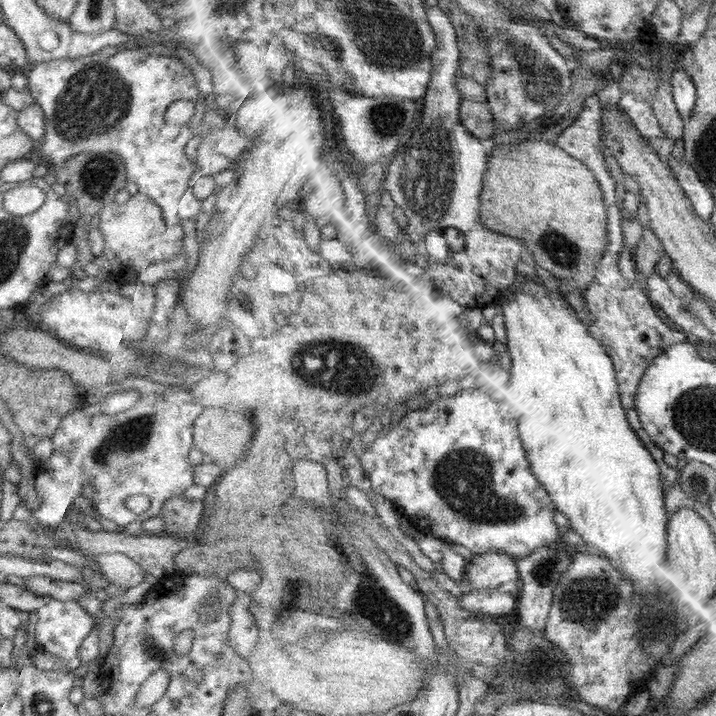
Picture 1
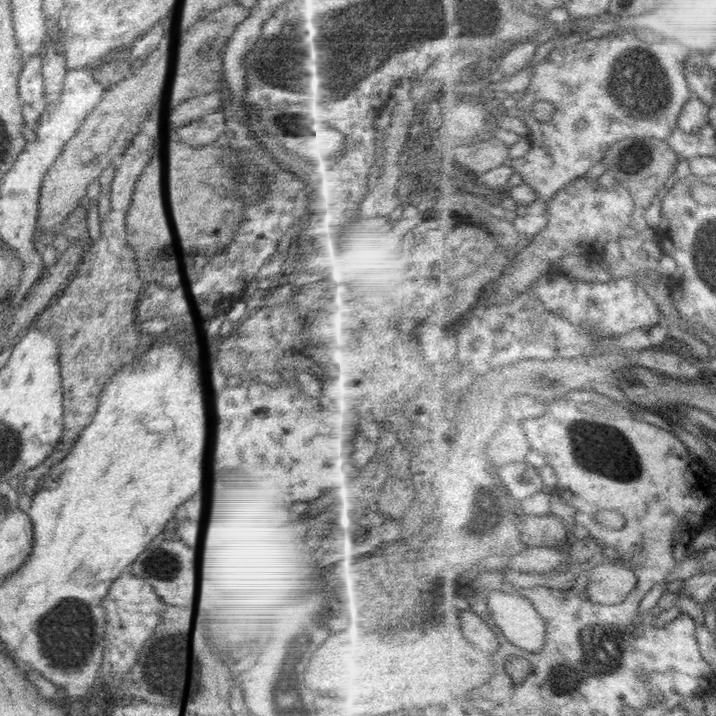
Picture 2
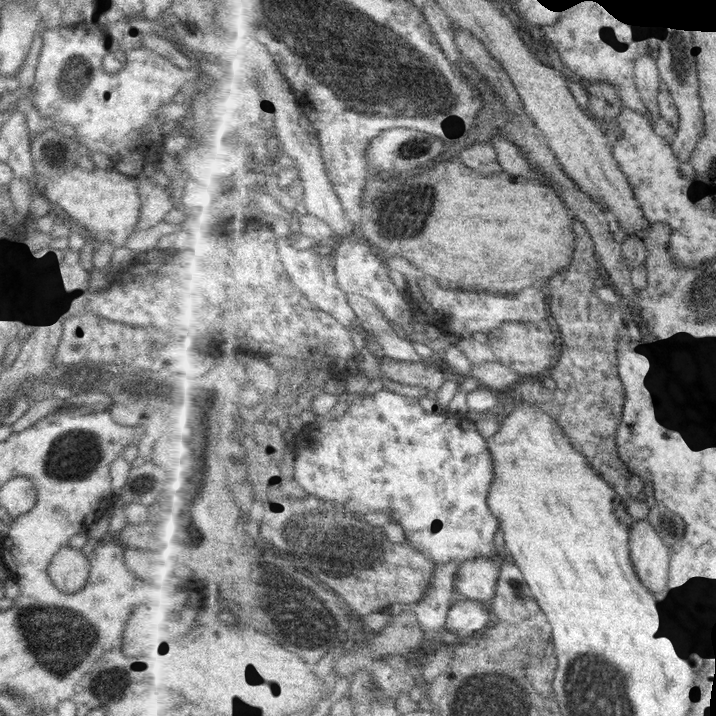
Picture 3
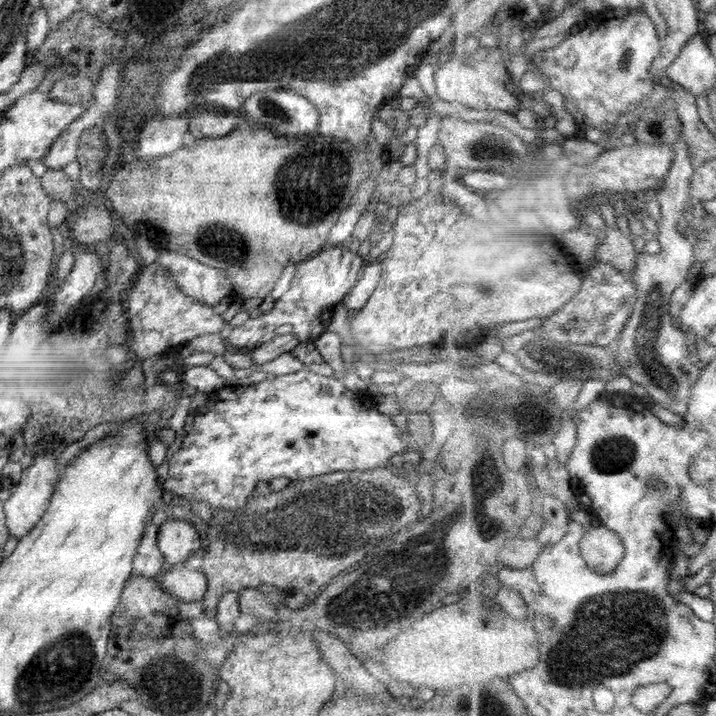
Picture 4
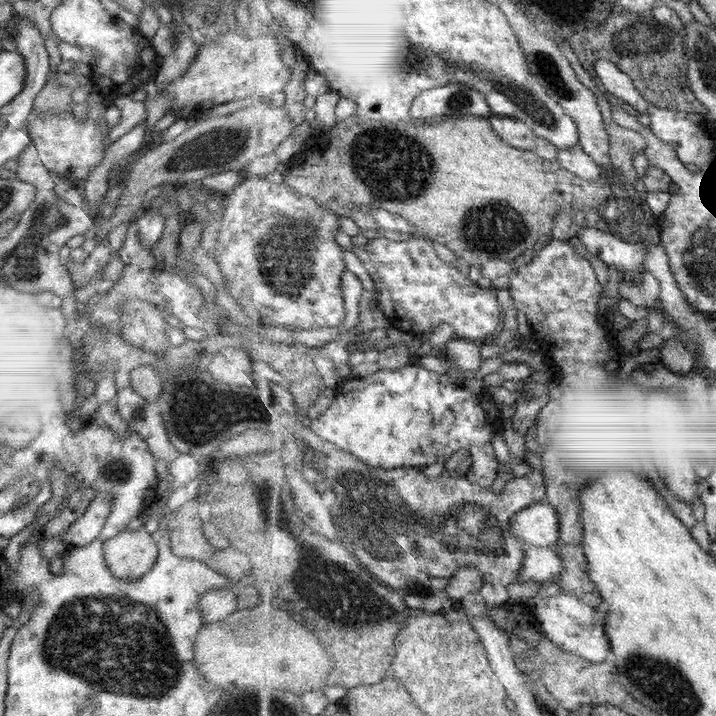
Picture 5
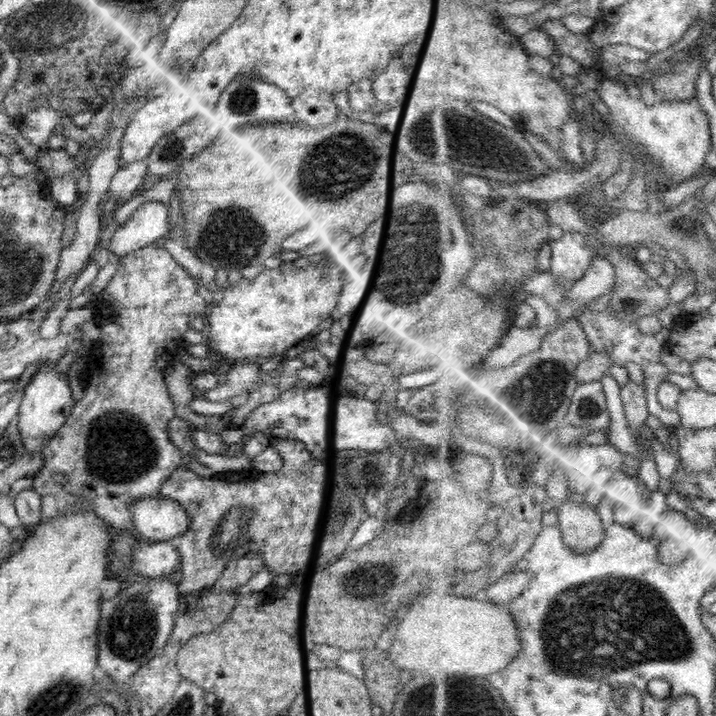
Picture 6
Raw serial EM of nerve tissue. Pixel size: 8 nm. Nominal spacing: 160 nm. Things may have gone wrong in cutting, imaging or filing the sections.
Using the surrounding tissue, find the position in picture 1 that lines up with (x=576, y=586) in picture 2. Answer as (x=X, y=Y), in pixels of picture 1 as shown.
(x=153, y=569)

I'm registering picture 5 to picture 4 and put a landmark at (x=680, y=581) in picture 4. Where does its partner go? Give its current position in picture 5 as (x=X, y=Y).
(x=45, y=594)

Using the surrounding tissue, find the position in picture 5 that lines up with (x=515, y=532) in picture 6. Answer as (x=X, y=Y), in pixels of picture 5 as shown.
(x=197, y=543)

